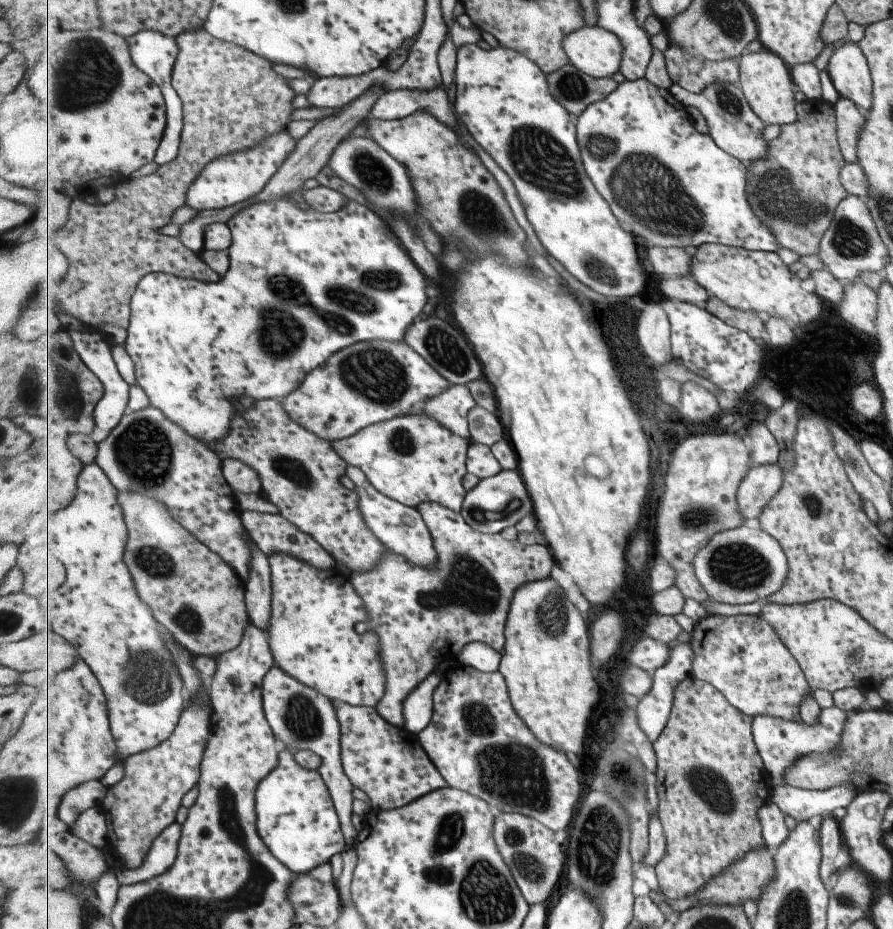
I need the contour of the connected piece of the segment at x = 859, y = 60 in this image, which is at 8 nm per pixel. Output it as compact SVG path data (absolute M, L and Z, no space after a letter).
M847 39L845 44L835 49L825 70L839 97L865 110L871 107L872 83L868 65L854 42Z

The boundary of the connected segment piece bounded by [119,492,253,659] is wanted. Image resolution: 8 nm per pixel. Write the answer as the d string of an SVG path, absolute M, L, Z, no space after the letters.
M119 492L119 494L128 532L131 534L129 554L126 554L125 558L129 562L128 566L133 578L137 578L137 589L152 608L156 620L163 626L166 634L194 658L206 655L217 659L221 654L237 649L244 641L244 635L253 625L246 604L245 582L220 555L210 550L177 523L164 503L140 493Z

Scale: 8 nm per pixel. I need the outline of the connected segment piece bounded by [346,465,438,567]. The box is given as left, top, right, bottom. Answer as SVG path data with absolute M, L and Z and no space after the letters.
M354 465L348 466L346 476L355 484L356 494L360 496L360 510L364 515L365 523L387 549L420 566L436 565L438 555L432 534L418 509L407 507L401 502L384 496L379 490L376 490L365 472Z

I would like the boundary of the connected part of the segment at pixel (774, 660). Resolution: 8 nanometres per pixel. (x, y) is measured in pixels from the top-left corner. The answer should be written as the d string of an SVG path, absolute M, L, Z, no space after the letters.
M707 615L691 634L694 660L692 675L715 686L738 710L753 718L772 715L801 719L800 706L809 686L800 663L762 615Z

